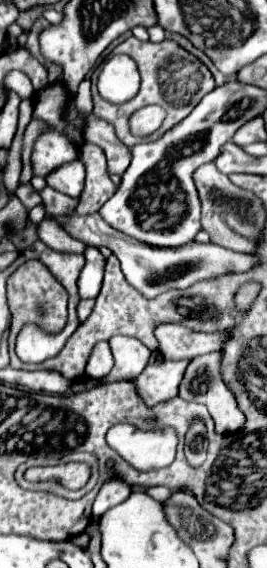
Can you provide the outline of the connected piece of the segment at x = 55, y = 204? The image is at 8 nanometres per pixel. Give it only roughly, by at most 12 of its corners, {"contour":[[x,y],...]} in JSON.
{"contour":[[50,186],[38,192],[46,216],[72,214],[78,200]]}

